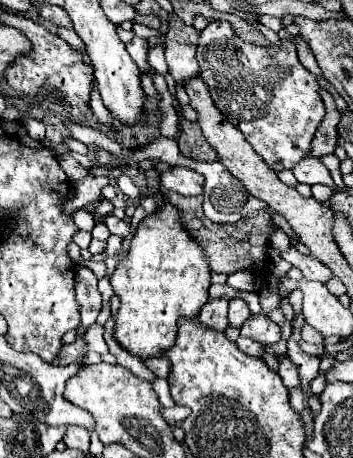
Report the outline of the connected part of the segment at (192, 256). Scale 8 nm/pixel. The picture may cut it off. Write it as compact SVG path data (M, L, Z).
M163 198L163 204L157 208L155 214L145 216L139 226L135 236L131 238L129 252L125 260L121 260L111 276L111 286L115 294L121 298L121 308L115 316L115 340L129 350L135 356L157 356L171 348L175 344L177 336L177 320L179 318L195 318L197 312L201 310L201 304L209 300L209 282L211 278L211 268L207 264L203 248L197 244L197 240L189 234L185 224L181 224L181 212L177 206L173 206L167 198Z

